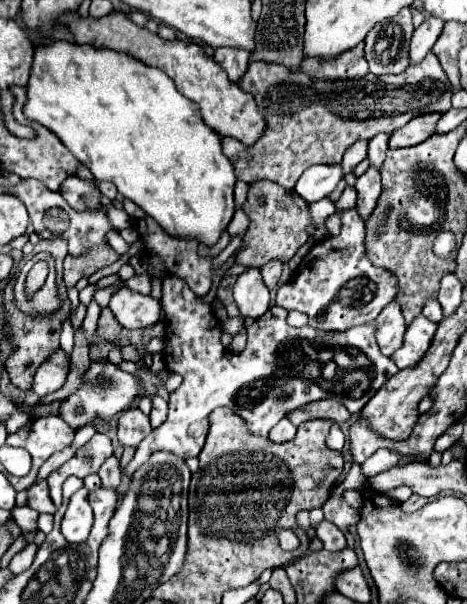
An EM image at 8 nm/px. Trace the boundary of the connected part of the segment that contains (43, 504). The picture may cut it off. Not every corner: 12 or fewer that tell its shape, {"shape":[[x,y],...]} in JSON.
{"shape":[[45,480],[33,484],[29,492],[29,508],[55,514]]}

